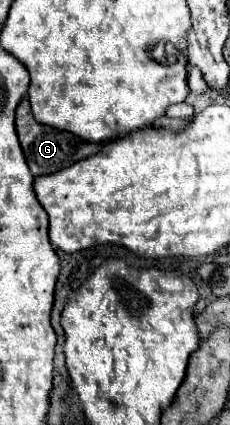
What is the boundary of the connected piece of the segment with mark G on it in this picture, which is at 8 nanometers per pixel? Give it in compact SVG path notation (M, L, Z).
M26 97L20 101L20 105L16 109L16 133L18 133L22 151L26 155L28 167L30 167L30 171L32 171L34 177L56 173L56 171L66 169L68 165L72 165L72 163L88 157L88 155L94 155L96 149L100 151L100 145L98 143L88 143L88 141L82 141L80 137L74 137L72 133L66 133L66 131L60 131L60 129L54 129L54 127L48 127L48 125L38 123L32 117L30 103L28 103Z

